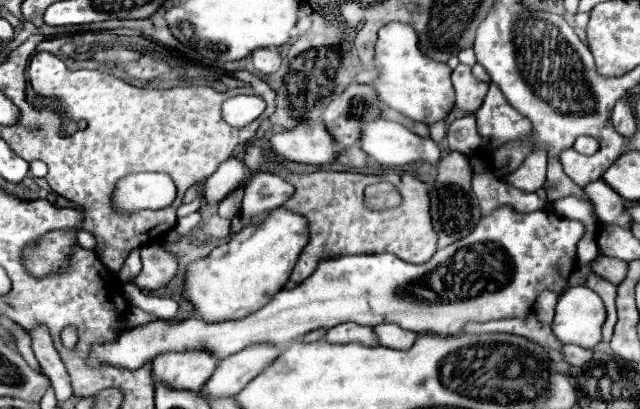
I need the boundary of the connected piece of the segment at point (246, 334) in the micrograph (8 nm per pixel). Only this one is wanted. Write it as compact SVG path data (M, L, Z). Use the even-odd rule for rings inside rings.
M500 208L500 212L492 212L492 216L484 216L476 228L462 240L438 250L428 262L424 264L410 264L394 254L370 254L370 256L342 256L320 262L316 272L308 276L296 288L282 288L264 308L258 312L240 318L240 320L226 320L226 322L206 322L200 316L184 322L162 322L156 320L148 326L138 326L128 332L122 332L116 342L92 348L88 358L90 366L112 364L122 366L128 370L140 368L144 362L156 358L160 352L170 350L184 350L184 348L206 348L212 350L218 358L236 354L244 350L248 344L256 342L270 342L286 346L304 334L318 330L318 328L332 328L344 322L356 322L360 326L374 328L382 322L398 324L400 328L412 332L434 332L440 336L454 336L462 332L462 326L468 320L474 322L488 322L488 320L502 320L502 318L520 318L532 312L532 306L540 292L554 290L562 292L570 272L576 266L577 242L585 232L581 222L560 218L556 212L538 210L530 214L512 212L512 208Z

